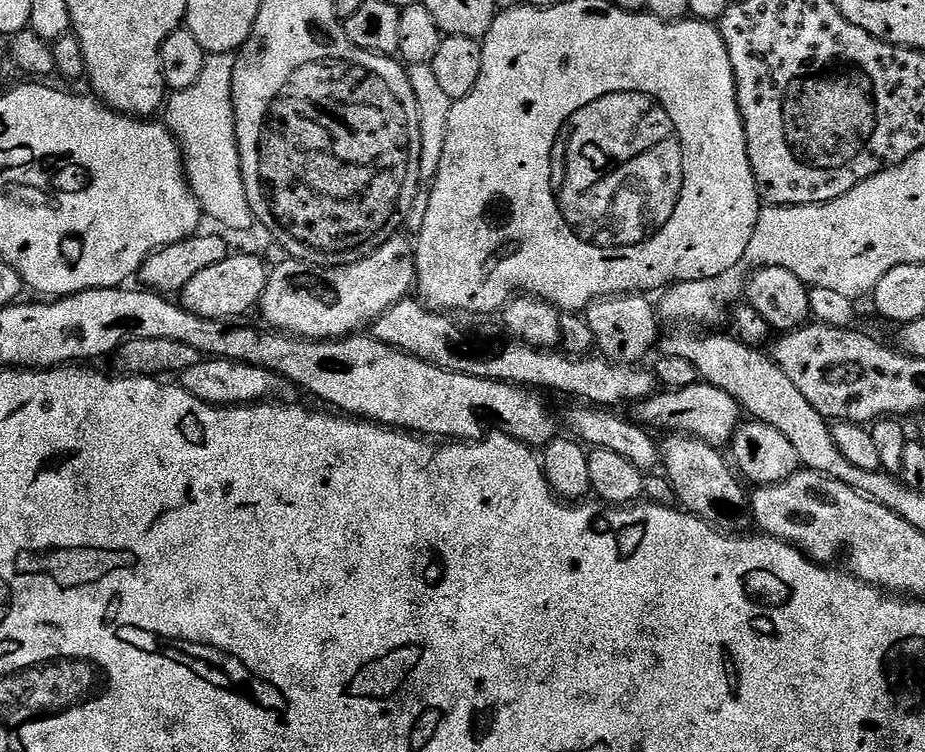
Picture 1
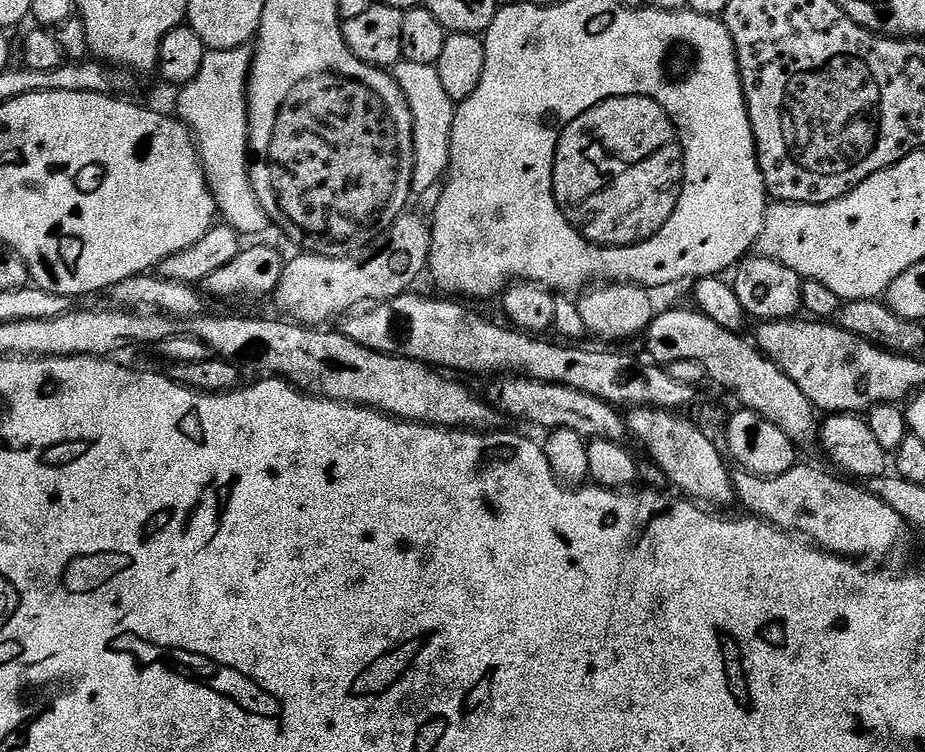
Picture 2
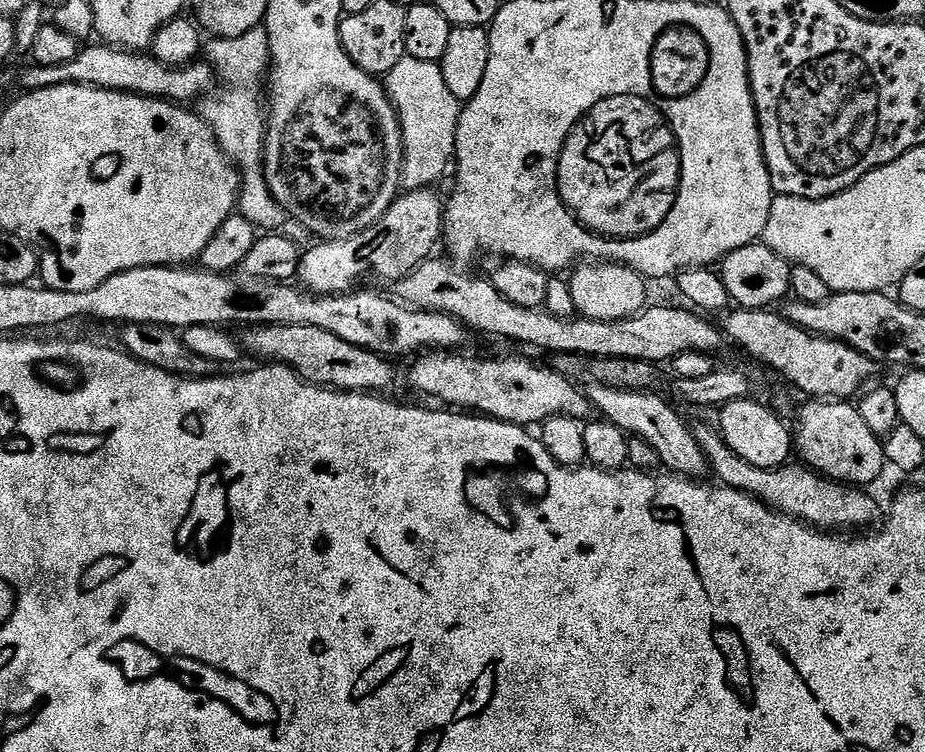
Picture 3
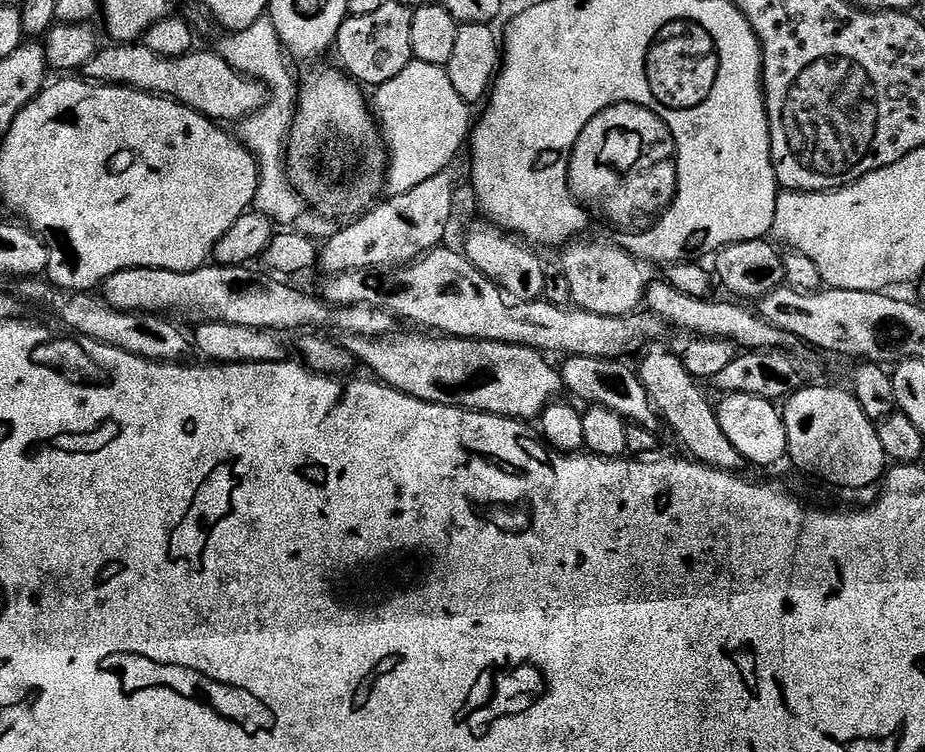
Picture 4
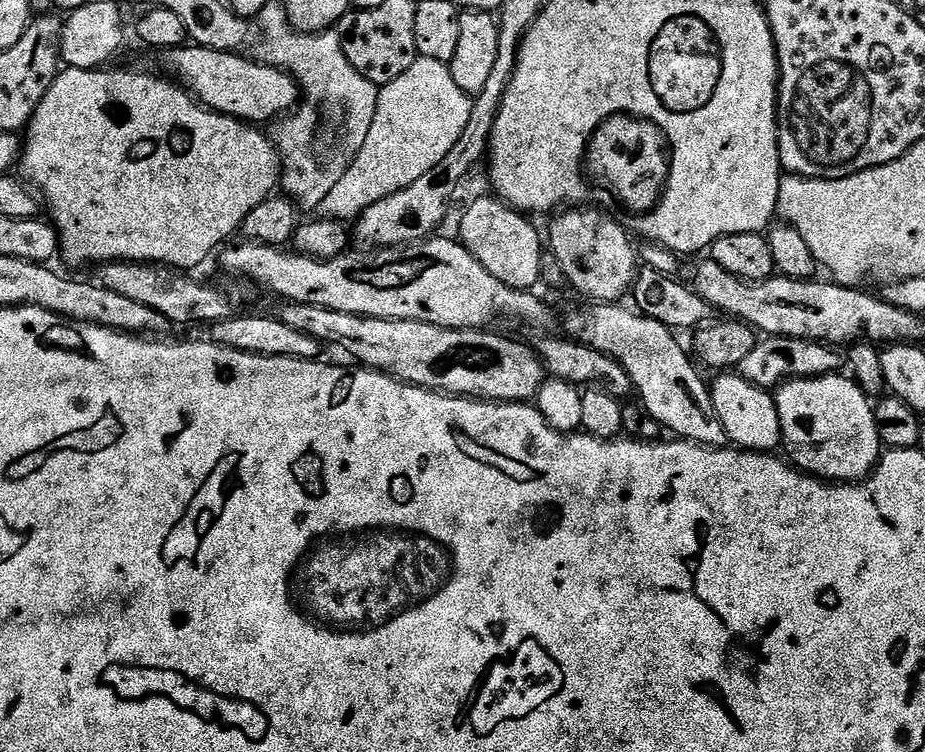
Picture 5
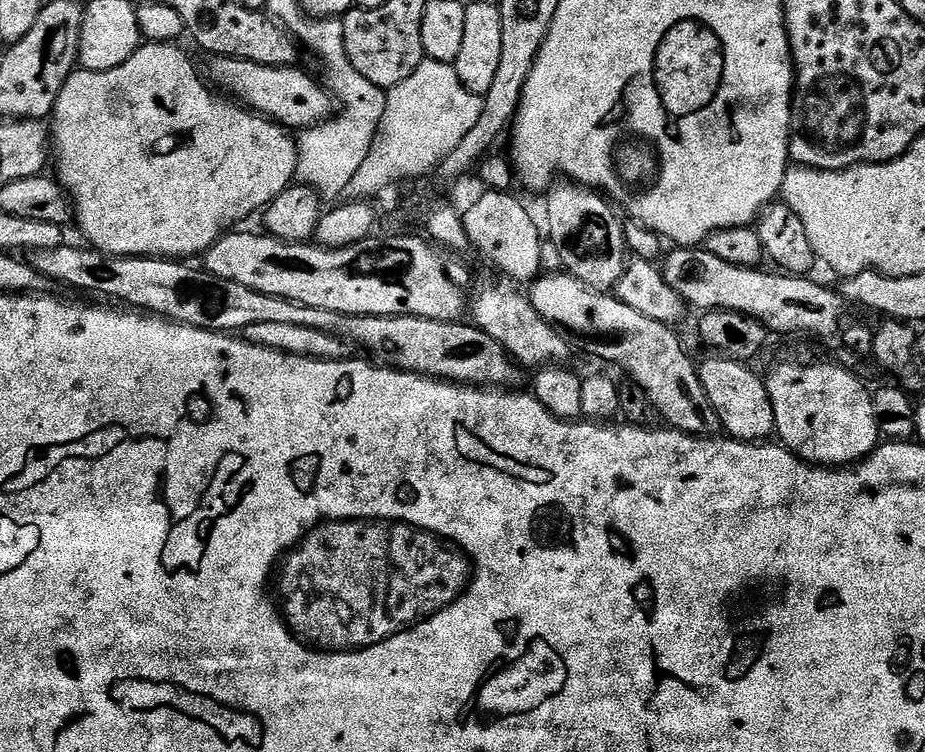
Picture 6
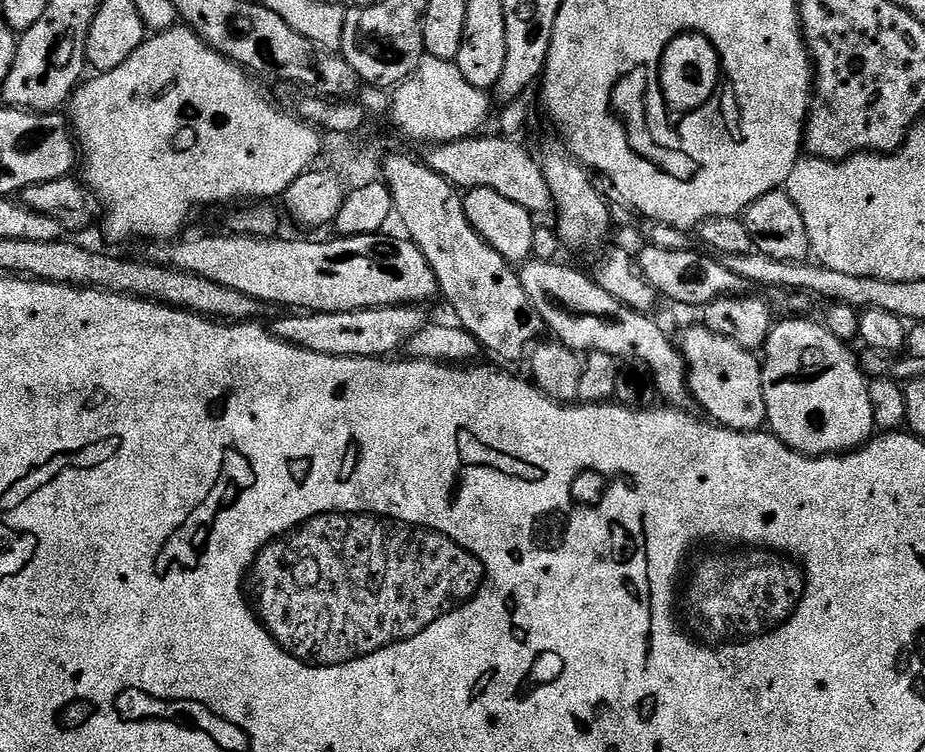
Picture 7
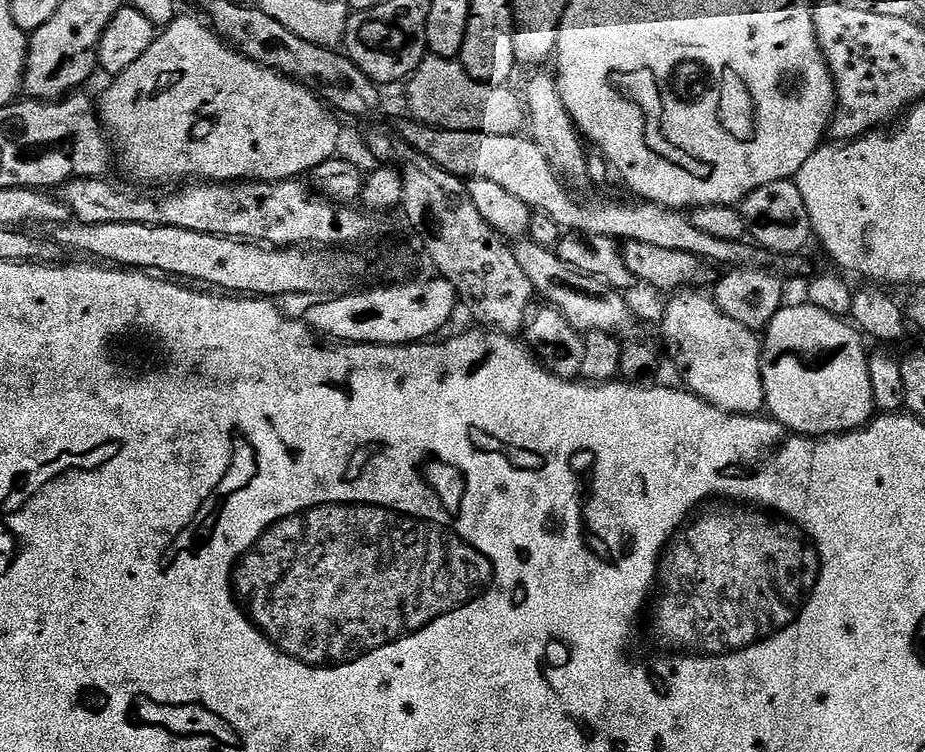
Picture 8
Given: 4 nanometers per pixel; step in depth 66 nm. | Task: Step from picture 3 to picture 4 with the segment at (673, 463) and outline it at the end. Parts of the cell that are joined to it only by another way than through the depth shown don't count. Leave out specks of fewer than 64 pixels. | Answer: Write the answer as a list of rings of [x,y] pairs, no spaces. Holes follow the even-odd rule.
[[[570,356],[563,361],[564,368],[559,369],[560,378],[565,389],[568,388],[577,396],[575,399],[592,400],[597,408],[614,410],[625,422],[631,422],[643,428],[655,429],[658,424],[658,413],[652,407],[650,394],[635,371],[627,368],[627,363],[619,360],[599,360],[598,358],[582,358]]]

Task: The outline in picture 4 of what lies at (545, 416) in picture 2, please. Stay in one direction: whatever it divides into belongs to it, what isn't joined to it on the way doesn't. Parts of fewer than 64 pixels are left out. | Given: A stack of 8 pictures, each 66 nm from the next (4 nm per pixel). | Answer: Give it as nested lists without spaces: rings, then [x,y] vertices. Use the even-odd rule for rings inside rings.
[[[443,334],[400,335],[345,335],[342,343],[353,361],[357,365],[365,364],[377,381],[431,404],[532,422],[562,392],[559,371],[552,369],[544,361],[545,353],[535,348],[489,340],[461,340],[459,336]]]

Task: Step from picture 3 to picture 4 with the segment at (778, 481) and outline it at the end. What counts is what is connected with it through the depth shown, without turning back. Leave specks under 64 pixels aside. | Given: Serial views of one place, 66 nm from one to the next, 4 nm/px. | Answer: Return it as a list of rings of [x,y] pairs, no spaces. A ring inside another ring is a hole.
[[[652,352],[638,367],[638,375],[644,384],[644,388],[650,394],[652,399],[652,407],[656,409],[659,419],[664,420],[672,427],[677,438],[684,443],[684,448],[689,457],[700,461],[702,464],[708,464],[711,468],[722,468],[730,472],[739,473],[740,467],[745,467],[746,462],[742,458],[742,454],[738,454],[738,450],[734,450],[734,446],[730,446],[730,438],[726,438],[726,434],[722,434],[722,426],[718,426],[718,418],[716,417],[716,409],[713,401],[708,401],[708,396],[703,392],[701,385],[686,370],[683,359],[679,355],[676,356],[672,352]]]

